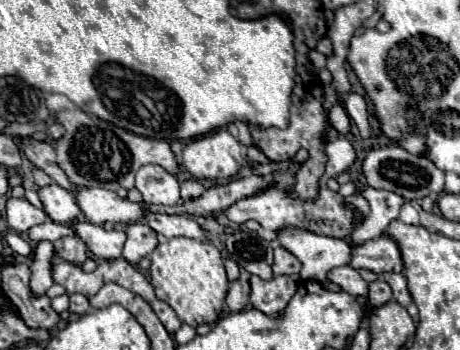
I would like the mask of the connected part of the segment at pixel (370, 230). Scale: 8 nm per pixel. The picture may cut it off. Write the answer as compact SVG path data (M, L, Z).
M365 188L363 196L369 200L371 204L371 212L365 218L365 222L361 224L361 228L355 228L355 232L351 234L349 244L363 244L365 240L377 238L381 236L389 222L393 222L399 216L399 208L405 204L405 198L401 198L399 194L393 194L389 190L375 190L375 188Z

